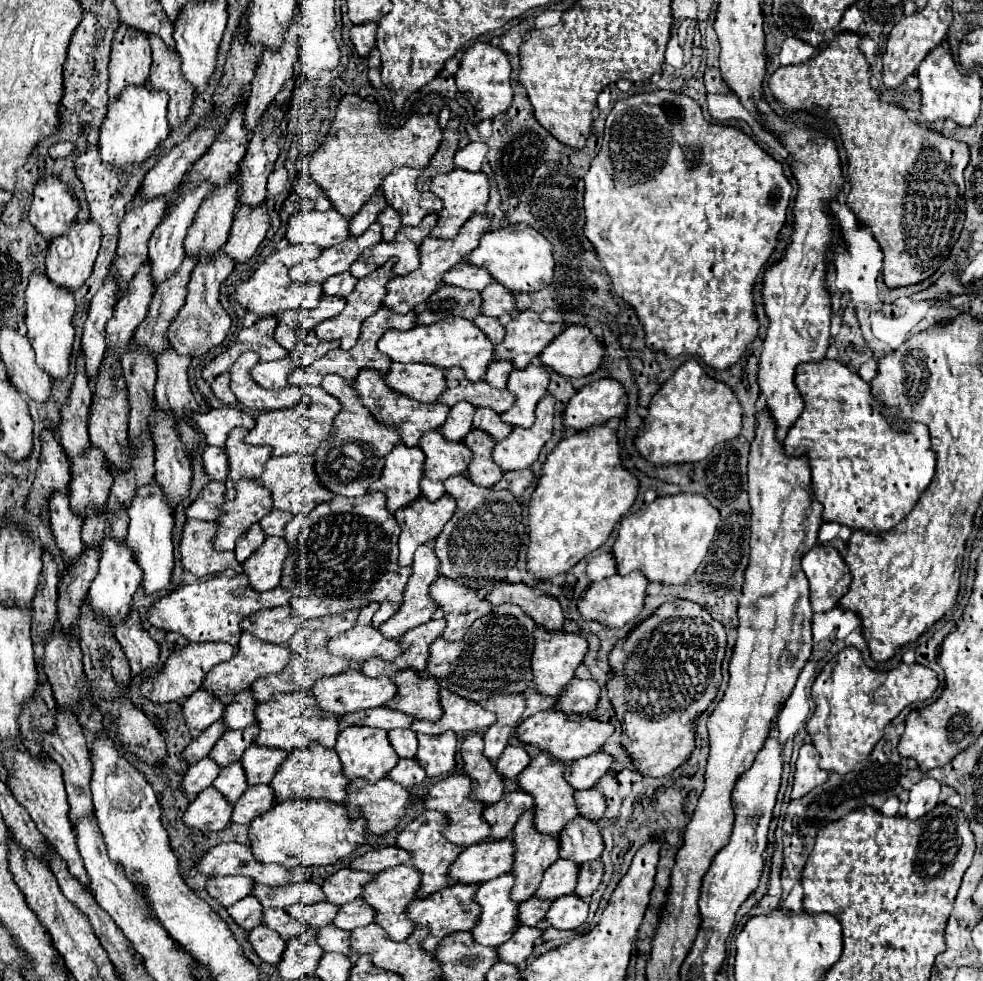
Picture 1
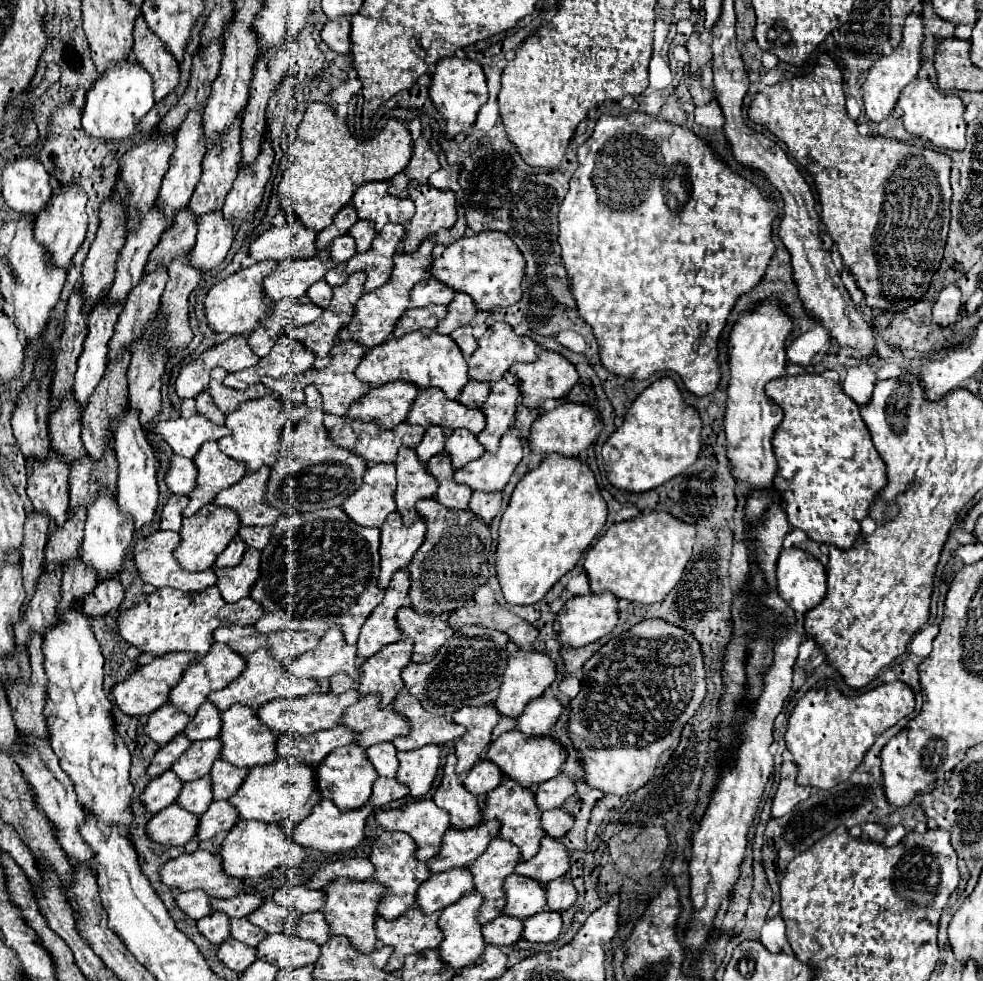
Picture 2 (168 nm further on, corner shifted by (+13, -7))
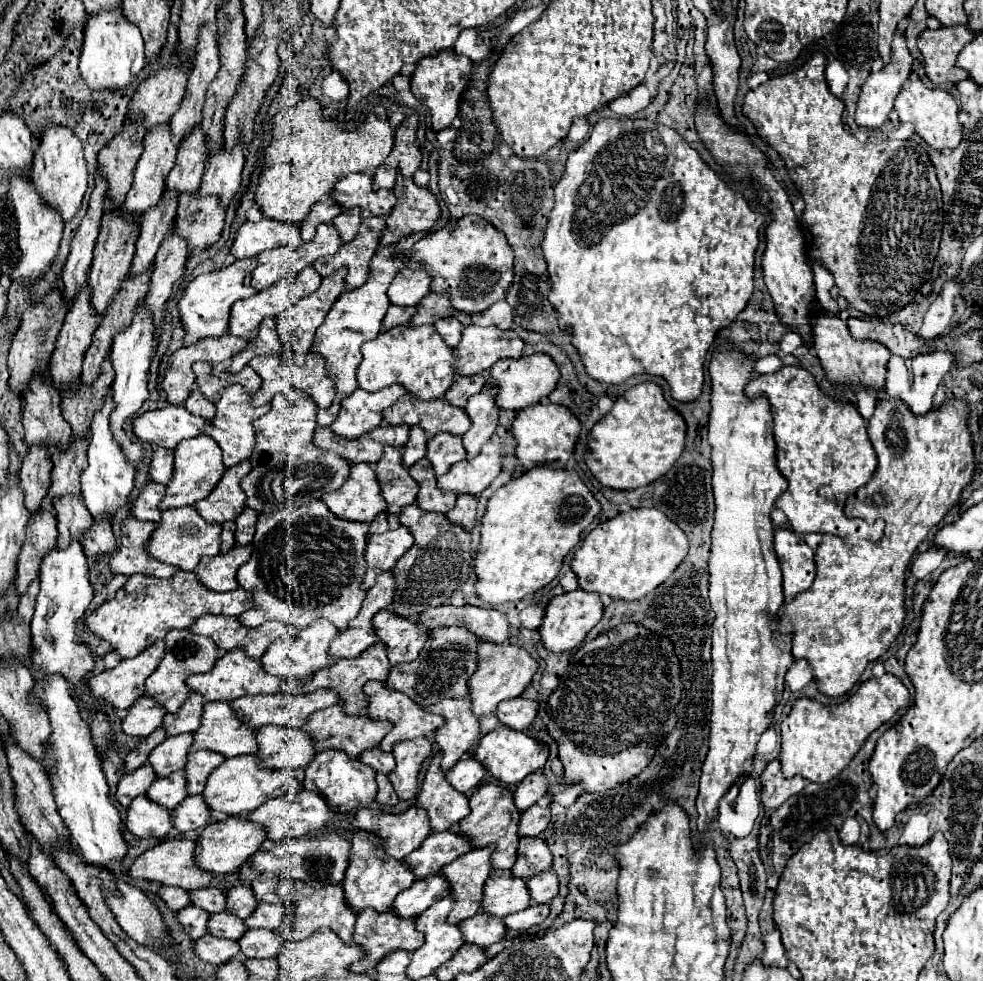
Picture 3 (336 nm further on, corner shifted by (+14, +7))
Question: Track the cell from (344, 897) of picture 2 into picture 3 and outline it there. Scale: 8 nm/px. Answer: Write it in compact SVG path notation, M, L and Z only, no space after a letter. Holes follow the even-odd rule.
M295 883L291 897L285 897L283 903L287 905L287 917L285 917L285 923L279 927L279 935L285 937L285 941L301 941L309 937L313 931L317 931L319 927L327 927L333 933L337 933L337 937L343 943L351 943L357 915L345 903L341 885L327 885L323 889L313 889L305 883Z

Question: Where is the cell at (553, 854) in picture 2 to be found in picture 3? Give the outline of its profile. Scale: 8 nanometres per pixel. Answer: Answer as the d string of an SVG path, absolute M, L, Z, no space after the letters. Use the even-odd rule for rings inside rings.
M521 837L519 845L517 845L517 861L511 869L511 873L523 881L527 881L529 877L551 869L551 853L549 847L543 839L539 837Z

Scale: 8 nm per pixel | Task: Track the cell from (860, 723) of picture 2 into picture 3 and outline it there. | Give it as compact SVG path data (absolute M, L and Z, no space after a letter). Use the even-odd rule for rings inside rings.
M885 673L879 679L867 679L857 693L841 701L839 705L825 707L813 699L801 697L795 701L791 713L781 723L781 755L773 759L761 773L761 803L767 809L781 807L791 795L799 793L807 781L827 783L837 777L851 761L851 757L863 747L865 739L889 721L901 707L909 703L907 687L895 677ZM783 767L783 777L781 775ZM801 775L801 777L795 777ZM793 777L793 779L791 779Z

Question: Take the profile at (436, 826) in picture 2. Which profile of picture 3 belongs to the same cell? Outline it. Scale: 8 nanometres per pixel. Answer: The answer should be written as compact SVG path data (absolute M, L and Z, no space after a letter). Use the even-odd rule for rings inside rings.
M415 805L401 815L391 815L375 809L359 809L351 825L353 829L381 837L381 847L393 859L405 859L431 833L427 811Z

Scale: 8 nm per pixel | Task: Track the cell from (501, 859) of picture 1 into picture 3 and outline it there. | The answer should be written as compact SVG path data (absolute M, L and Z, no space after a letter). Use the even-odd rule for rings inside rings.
M431 875L427 879L417 879L409 889L401 891L391 909L401 919L413 919L447 895L449 883L441 875Z

